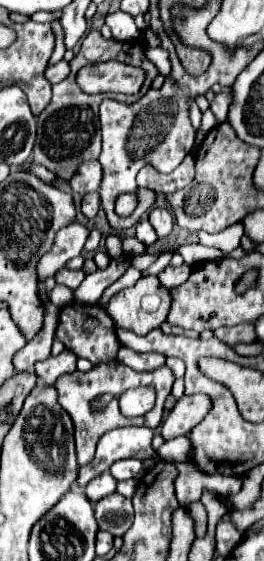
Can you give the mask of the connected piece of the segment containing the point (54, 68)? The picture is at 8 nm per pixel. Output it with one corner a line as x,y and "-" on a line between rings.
60,61
58,65
50,65
46,69
46,79
48,81
64,81
70,75
70,65
68,61

